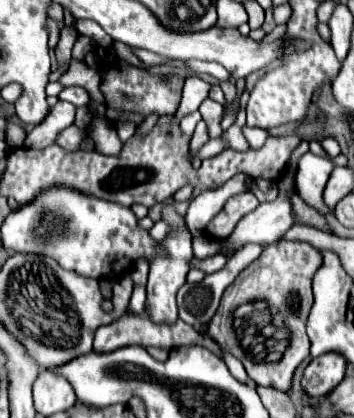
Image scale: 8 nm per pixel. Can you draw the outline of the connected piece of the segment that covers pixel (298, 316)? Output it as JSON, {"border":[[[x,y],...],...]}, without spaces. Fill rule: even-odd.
{"border":[[[272,243],[272,245],[266,245],[262,255],[254,263],[250,263],[250,267],[246,267],[236,277],[236,281],[224,291],[220,307],[218,307],[216,315],[212,317],[212,321],[208,323],[206,333],[226,353],[230,353],[242,361],[246,373],[250,375],[250,379],[256,385],[288,391],[290,383],[292,383],[294,369],[310,355],[310,341],[306,335],[306,319],[308,319],[308,313],[312,307],[312,277],[320,265],[322,265],[322,255],[318,249],[310,247],[310,243]],[[256,299],[264,299],[270,309],[276,309],[290,329],[290,345],[284,351],[282,359],[276,363],[256,363],[256,361],[248,359],[248,355],[240,347],[234,327],[232,327],[232,311],[240,303],[250,303]]]}

